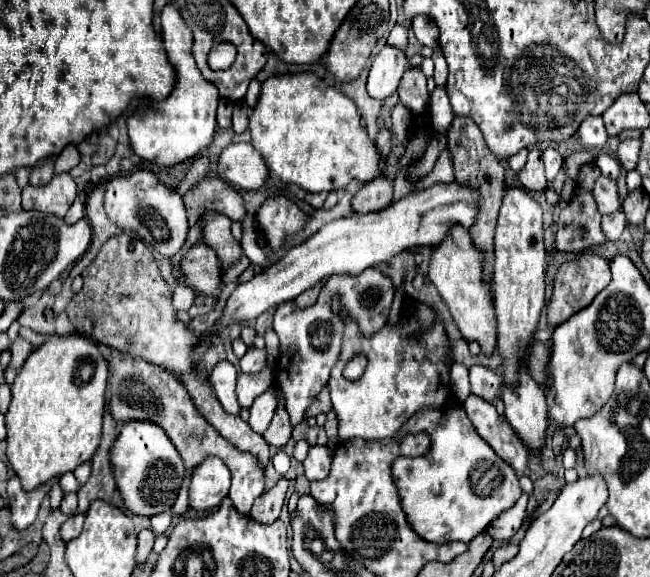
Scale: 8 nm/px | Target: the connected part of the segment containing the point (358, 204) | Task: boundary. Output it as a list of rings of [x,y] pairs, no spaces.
[[[377,176],[371,182],[363,184],[361,190],[353,196],[353,210],[357,214],[377,212],[387,208],[393,202],[393,186],[385,176]]]

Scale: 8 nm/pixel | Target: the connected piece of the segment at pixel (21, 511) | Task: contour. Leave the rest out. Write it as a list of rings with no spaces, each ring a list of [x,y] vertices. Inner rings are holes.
[[[17,474],[9,478],[7,482],[7,498],[11,504],[11,522],[15,528],[23,530],[27,526],[31,526],[37,518],[37,510],[41,506],[41,500],[45,496],[49,496],[53,484],[59,482],[59,476],[47,480],[43,486],[39,486],[39,490],[23,490]]]

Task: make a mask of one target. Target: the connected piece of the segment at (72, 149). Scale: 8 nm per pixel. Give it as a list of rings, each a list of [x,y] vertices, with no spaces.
[[[67,146],[67,150],[63,150],[57,158],[55,158],[55,172],[61,174],[61,172],[69,172],[73,166],[77,166],[81,160],[79,156],[79,150],[77,146]]]

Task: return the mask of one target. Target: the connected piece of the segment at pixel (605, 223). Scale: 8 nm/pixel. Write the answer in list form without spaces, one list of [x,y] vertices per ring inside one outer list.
[[[623,212],[607,214],[607,216],[603,216],[603,220],[601,220],[601,230],[603,230],[603,234],[605,234],[607,240],[615,242],[615,240],[619,240],[625,224],[627,224],[627,220],[625,220],[625,214],[623,214]]]

